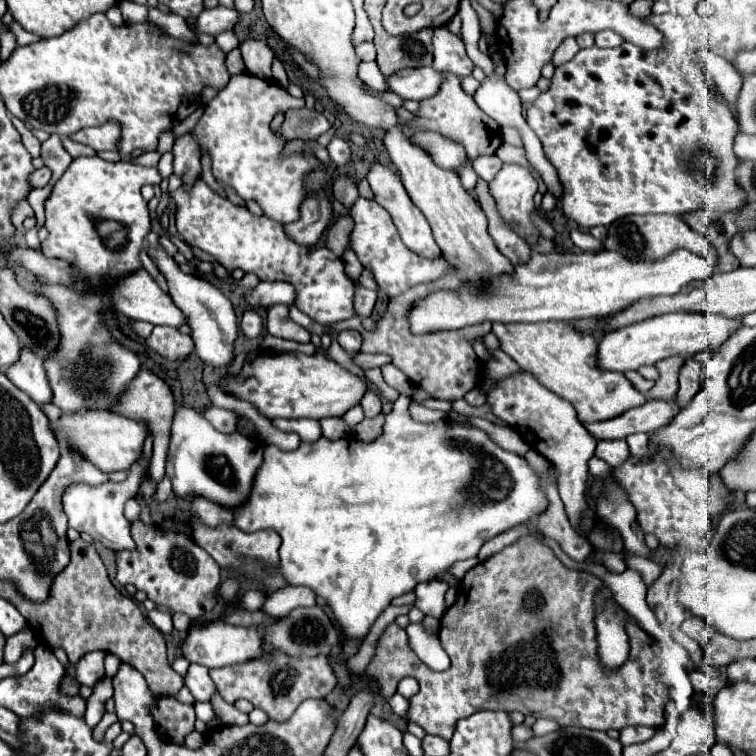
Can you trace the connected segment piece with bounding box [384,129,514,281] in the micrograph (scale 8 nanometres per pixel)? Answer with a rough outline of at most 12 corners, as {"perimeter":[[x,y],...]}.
{"perimeter":[[400,129],[384,145],[460,281],[510,273],[454,171]]}

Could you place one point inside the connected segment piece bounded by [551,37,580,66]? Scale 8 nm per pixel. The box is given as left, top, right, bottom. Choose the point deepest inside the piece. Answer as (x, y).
(569, 47)

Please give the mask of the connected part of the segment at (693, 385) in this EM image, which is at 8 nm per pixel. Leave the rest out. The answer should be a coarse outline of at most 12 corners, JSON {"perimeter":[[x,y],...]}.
{"perimeter":[[686,359],[680,369],[678,399],[684,405],[704,381],[702,363]]}

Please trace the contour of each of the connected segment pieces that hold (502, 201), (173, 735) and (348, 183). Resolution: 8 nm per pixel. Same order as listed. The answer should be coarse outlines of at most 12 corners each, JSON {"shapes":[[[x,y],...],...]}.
{"shapes":[[[504,165],[490,183],[498,211],[518,235],[530,221],[538,181],[522,165]],[[154,697],[154,729],[162,741],[184,743],[194,707]],[[348,175],[334,179],[334,197],[352,207],[358,199],[356,183]]]}

